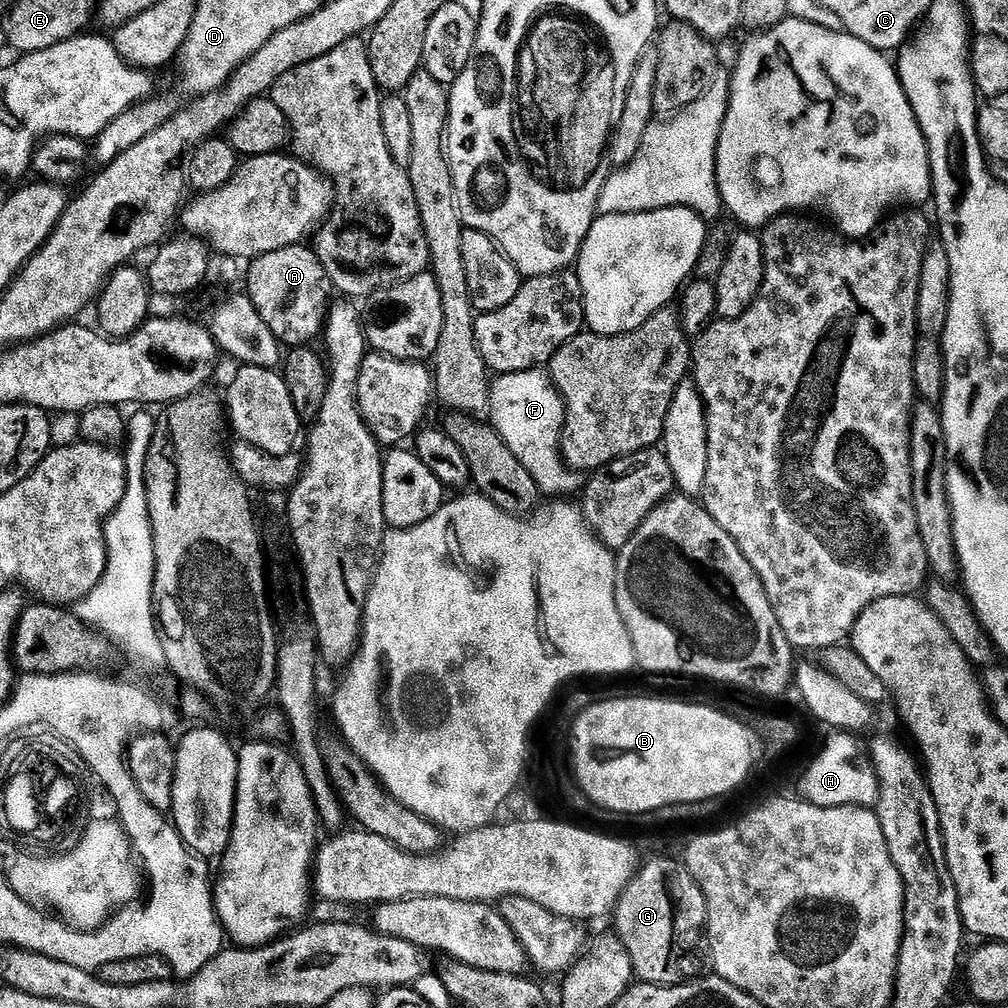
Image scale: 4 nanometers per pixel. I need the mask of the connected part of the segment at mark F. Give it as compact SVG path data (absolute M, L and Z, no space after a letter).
M545 367L532 368L530 371L499 373L490 384L491 402L488 416L491 427L501 436L505 444L526 468L541 495L546 498L556 498L558 494L579 493L586 484L583 473L568 467L561 453L561 437L566 420L566 405L562 395L553 385L549 369Z

